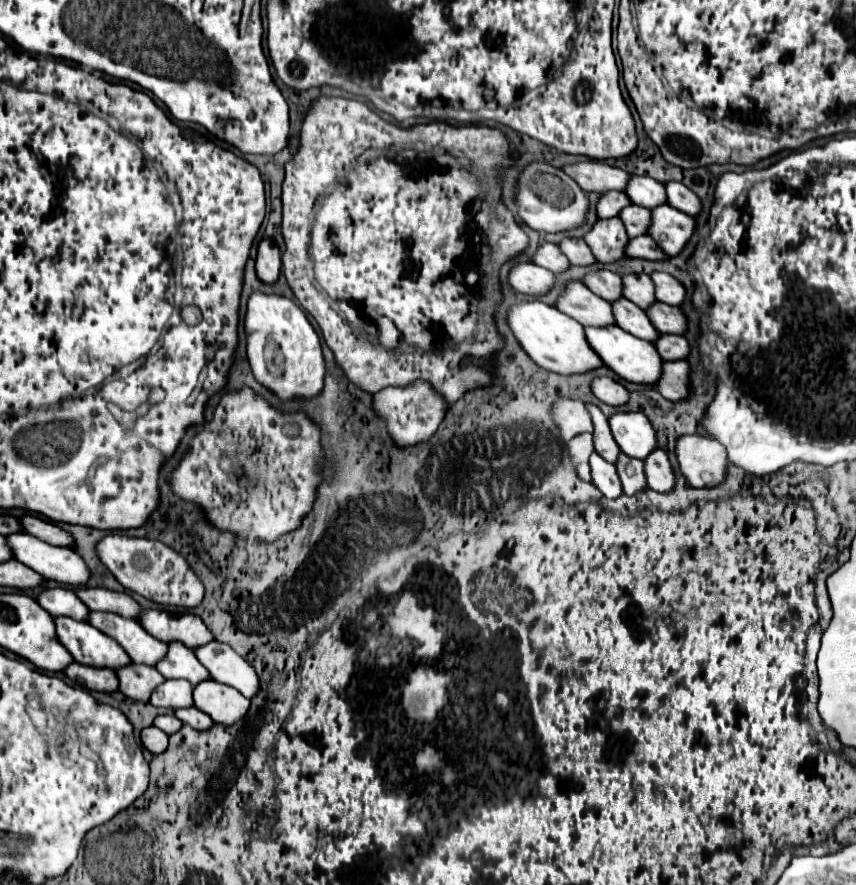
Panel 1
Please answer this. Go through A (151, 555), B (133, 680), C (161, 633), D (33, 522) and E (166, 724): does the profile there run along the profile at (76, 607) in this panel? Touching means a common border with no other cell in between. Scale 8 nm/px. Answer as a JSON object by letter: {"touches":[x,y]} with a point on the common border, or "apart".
{"A":"apart","B":"apart","C":"apart","D":"apart","E":"apart"}

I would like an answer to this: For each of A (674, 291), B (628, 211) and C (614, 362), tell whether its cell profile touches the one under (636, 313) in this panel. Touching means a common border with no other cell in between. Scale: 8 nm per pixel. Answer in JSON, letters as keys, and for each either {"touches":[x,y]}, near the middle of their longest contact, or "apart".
{"A":"apart","B":"apart","C":{"touches":[631,334]}}

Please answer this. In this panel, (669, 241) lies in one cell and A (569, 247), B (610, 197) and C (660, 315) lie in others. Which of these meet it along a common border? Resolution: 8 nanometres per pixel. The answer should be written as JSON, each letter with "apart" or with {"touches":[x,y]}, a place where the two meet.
{"A":"apart","B":"apart","C":"apart"}

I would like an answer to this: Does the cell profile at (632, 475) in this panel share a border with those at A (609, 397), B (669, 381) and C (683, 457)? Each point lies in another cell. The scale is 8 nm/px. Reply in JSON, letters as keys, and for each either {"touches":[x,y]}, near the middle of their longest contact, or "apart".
{"A":"apart","B":"apart","C":"apart"}

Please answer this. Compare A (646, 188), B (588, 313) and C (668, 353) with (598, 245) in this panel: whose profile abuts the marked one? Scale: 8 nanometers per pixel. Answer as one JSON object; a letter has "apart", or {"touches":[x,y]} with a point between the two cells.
{"A":"apart","B":"apart","C":"apart"}

